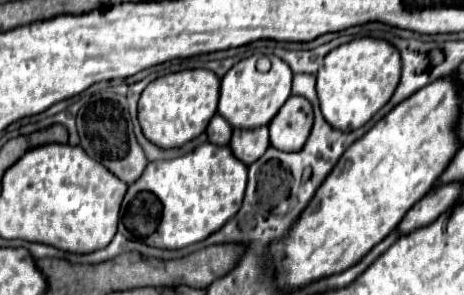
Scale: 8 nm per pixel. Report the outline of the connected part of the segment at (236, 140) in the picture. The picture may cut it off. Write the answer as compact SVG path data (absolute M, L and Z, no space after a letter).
M262 126L262 130L234 130L230 140L234 156L238 156L238 160L242 160L244 164L256 162L266 152L268 146L270 146L268 126Z

